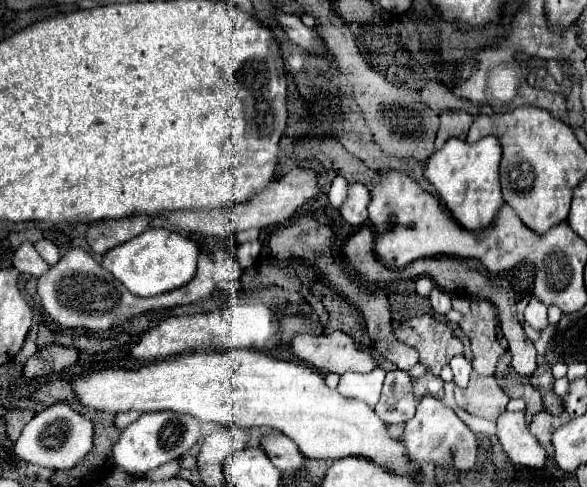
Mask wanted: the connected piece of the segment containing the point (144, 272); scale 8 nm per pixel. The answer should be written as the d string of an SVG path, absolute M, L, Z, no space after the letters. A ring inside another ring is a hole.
M149 228L137 238L113 248L103 256L103 268L109 270L131 294L137 296L157 296L169 290L177 290L193 280L197 270L199 248L193 240L183 234L165 230L165 228Z

